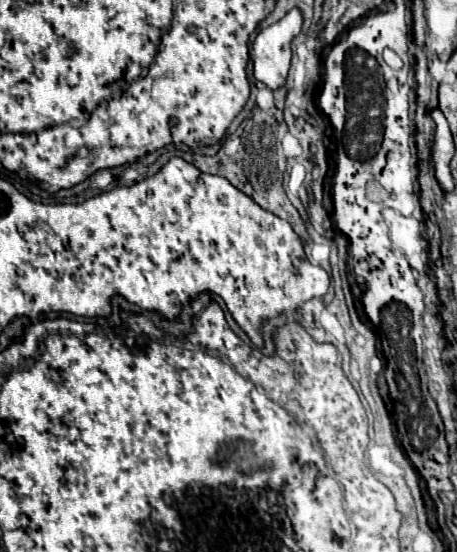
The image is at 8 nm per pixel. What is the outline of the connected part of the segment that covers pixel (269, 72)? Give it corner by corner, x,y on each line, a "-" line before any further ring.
291,10
285,18
261,30
253,42
253,74
273,90
285,84
291,62
289,44
301,32
301,22
299,10

